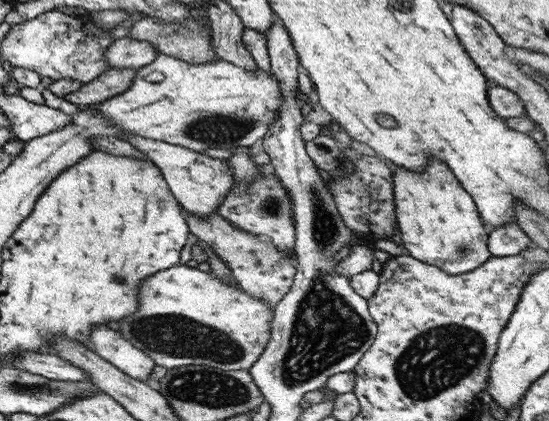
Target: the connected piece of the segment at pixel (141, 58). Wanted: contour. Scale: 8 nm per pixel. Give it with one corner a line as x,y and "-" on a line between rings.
126,36
116,40
107,48
105,58
107,58
111,68
131,68
137,70
153,63
157,53
159,53
159,50
151,43

